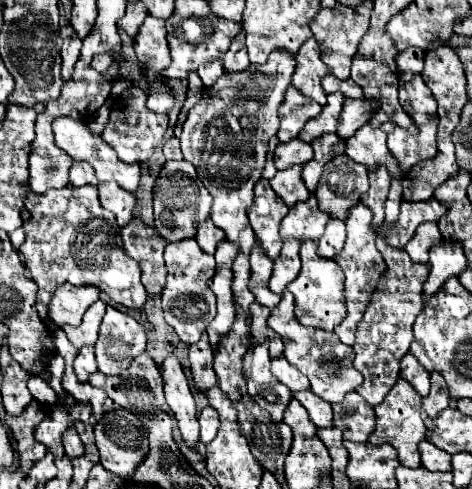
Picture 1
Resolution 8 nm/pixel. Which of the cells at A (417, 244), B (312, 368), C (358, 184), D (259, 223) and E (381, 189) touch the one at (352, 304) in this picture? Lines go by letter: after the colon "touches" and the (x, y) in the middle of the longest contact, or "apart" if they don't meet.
A: apart
B: touches (340, 339)
C: touches (350, 210)
D: apart
E: touches (371, 216)

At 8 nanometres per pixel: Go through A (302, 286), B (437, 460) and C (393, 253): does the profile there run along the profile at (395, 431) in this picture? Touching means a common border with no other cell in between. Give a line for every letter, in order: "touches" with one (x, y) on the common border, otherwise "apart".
A: apart
B: touches (420, 452)
C: touches (387, 393)

